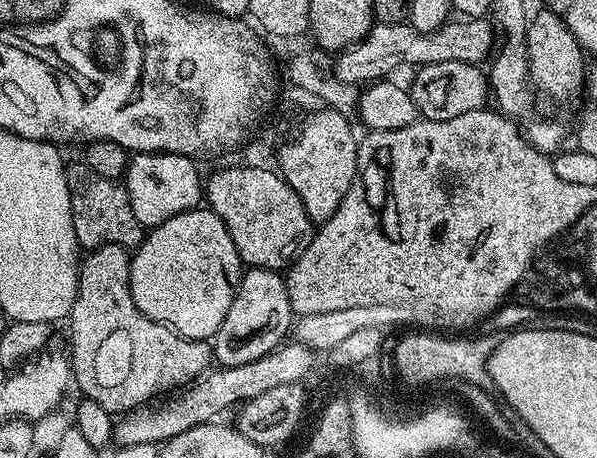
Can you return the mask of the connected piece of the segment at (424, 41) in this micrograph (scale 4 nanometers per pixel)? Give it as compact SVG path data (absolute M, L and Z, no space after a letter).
M486 17L450 19L445 25L441 25L431 33L416 31L409 23L400 25L375 23L355 45L350 46L349 49L343 49L337 54L334 61L334 73L344 83L362 87L367 83L389 78L393 74L390 72L400 68L402 64L421 67L432 63L455 61L481 66L491 56L495 45L496 26L493 20Z

